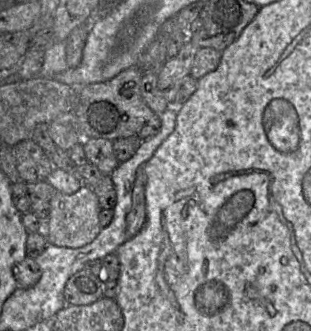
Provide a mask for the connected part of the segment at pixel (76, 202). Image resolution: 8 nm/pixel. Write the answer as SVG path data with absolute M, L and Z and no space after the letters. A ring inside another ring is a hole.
M82 187L71 195L56 191L50 200L50 212L42 233L49 244L58 247L80 248L91 243L101 230L99 214L101 207L92 188Z

